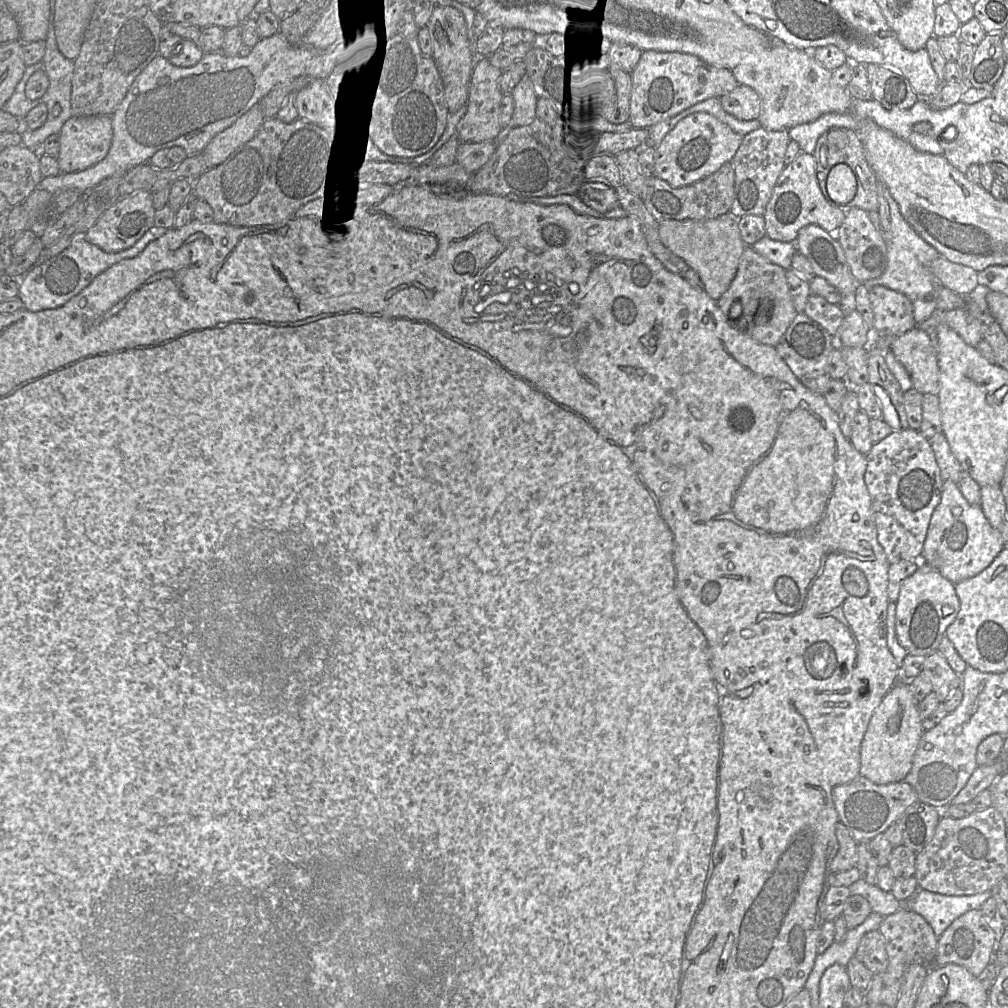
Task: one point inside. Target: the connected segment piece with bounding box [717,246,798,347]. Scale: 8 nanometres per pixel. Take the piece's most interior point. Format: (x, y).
(756, 278)

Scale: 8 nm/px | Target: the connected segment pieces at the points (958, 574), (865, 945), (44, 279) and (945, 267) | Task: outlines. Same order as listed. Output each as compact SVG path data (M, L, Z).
M943 481L941 501L930 519L921 563L928 564L956 585L982 572L1003 548L1000 532L988 522L981 506L970 504L953 481Z
M878 930L867 932L862 937L855 956L873 975L884 972L888 966L888 955L883 935Z
M153 226L133 246L116 253L103 251L88 242L85 236L76 237L60 254L46 261L38 261L18 279L18 298L23 302L23 308L32 312L61 307L86 288L100 273L123 259L137 256L150 242L167 231L166 228Z
M937 257L931 264L936 280L957 294L969 294L978 285L977 273L970 267Z

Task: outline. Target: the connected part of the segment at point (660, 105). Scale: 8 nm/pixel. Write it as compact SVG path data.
M645 50L630 74L628 121L634 128L650 128L698 102L713 97L721 98L739 85L730 70L708 64L693 54L681 52Z

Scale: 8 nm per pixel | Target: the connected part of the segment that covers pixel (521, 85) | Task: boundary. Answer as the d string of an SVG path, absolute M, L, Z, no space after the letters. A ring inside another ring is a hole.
M527 74L515 86L511 94L514 98L514 113L510 120L509 132L515 127L529 125L534 121L539 98Z

